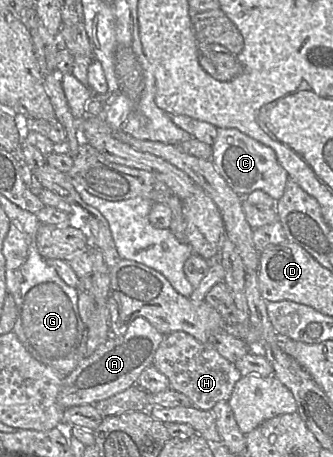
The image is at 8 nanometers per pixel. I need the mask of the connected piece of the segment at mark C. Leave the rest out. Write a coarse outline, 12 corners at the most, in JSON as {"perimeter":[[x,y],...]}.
{"perimeter":[[220,128],[211,160],[242,198],[278,201],[289,180],[274,150]]}

